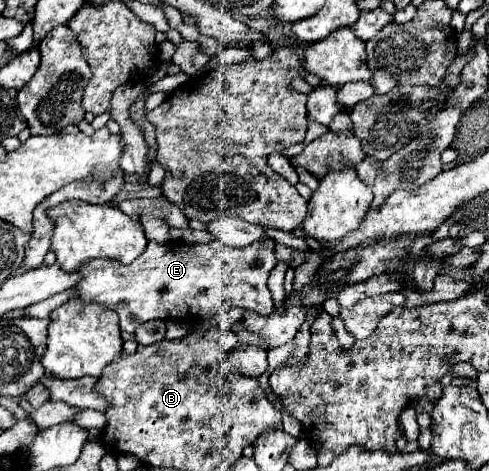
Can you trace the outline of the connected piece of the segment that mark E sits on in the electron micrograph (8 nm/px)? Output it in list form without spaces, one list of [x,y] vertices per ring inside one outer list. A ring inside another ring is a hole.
[[[170,241],[166,245],[154,245],[148,243],[146,249],[130,263],[130,265],[118,265],[118,261],[86,261],[82,263],[76,273],[80,273],[80,281],[72,287],[76,291],[76,299],[82,299],[84,303],[100,303],[112,311],[116,311],[119,317],[121,331],[134,333],[138,325],[152,321],[152,319],[210,319],[220,313],[226,313],[232,307],[250,309],[256,313],[274,309],[274,301],[270,297],[268,289],[268,273],[276,265],[274,257],[274,241],[258,241],[258,245],[248,245],[242,249],[222,245],[220,241],[210,241],[206,245],[190,245],[190,243],[178,243]]]

